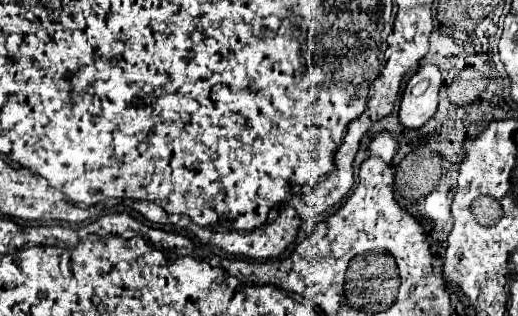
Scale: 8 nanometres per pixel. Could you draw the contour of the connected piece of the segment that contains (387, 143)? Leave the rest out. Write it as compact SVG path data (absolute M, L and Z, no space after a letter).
M389 131L379 133L379 135L371 141L371 145L369 145L369 153L371 153L371 155L379 155L379 157L381 157L383 161L387 161L387 163L391 163L393 155L397 153L397 149L399 149L397 137L395 137L393 133L389 133Z

